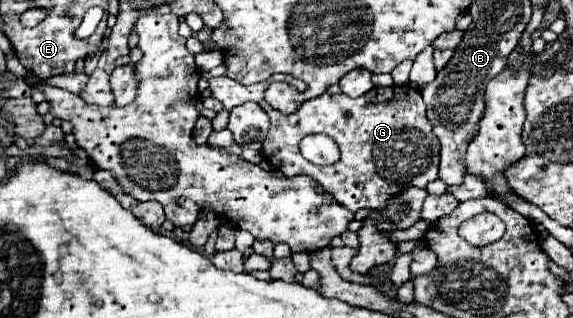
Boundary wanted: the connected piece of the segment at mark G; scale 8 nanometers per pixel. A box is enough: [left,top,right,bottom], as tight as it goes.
[201,72,439,212]

